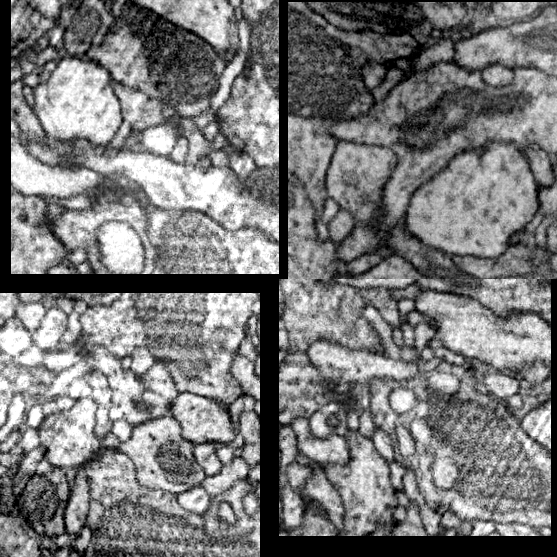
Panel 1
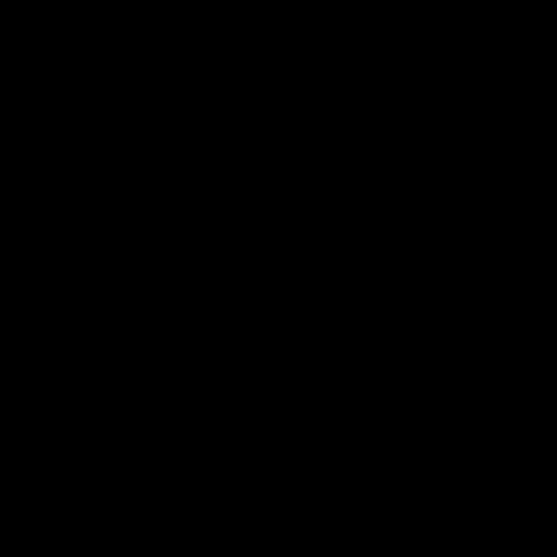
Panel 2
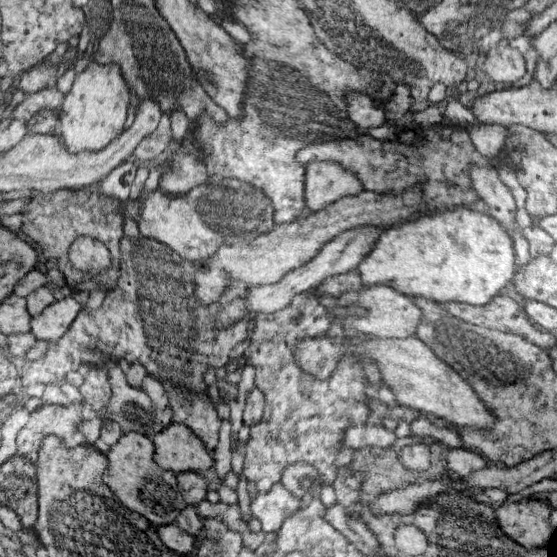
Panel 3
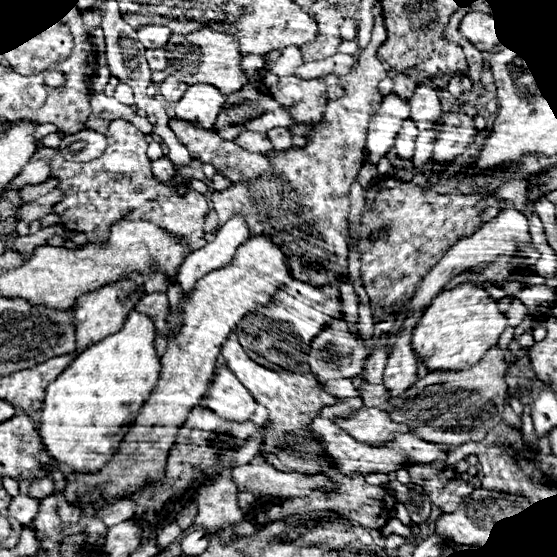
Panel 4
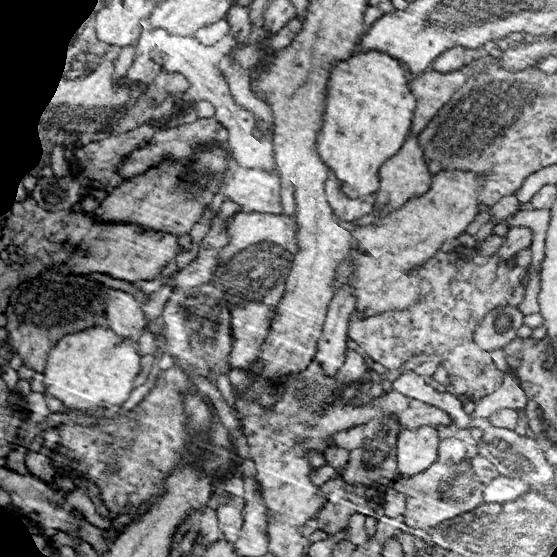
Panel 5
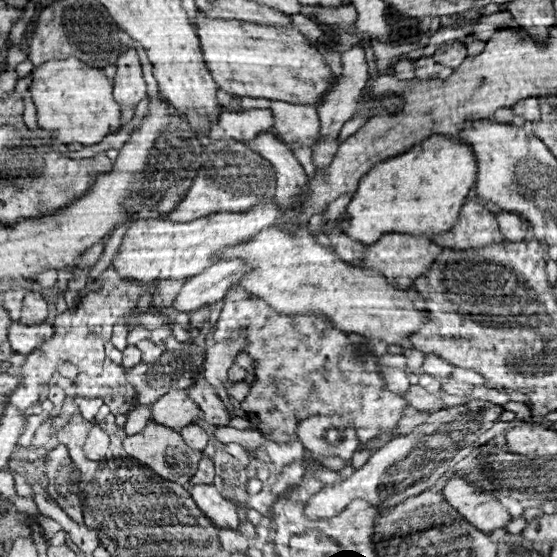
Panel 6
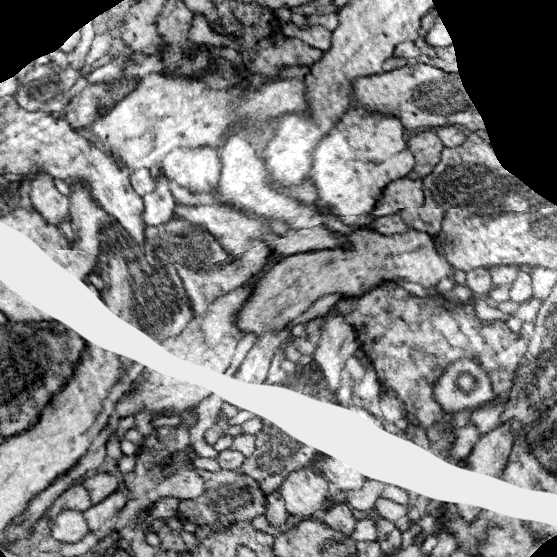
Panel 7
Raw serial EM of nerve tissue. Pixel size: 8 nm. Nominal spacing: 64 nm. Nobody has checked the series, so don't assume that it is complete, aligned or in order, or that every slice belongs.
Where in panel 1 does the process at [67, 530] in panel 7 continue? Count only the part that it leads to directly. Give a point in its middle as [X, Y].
[14, 339]

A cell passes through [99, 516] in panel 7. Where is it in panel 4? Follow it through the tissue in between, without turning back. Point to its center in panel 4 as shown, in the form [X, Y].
[382, 128]

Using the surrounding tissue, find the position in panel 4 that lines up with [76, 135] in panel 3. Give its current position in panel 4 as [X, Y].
[467, 291]

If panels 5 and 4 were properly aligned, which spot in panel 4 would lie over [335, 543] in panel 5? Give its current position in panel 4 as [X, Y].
[323, 61]

